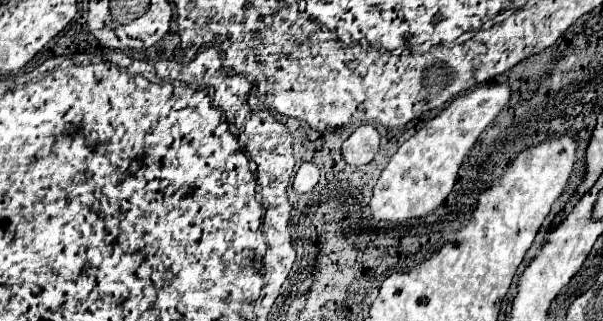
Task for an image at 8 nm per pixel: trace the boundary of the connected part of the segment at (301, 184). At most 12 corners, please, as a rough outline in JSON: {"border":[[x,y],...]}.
{"border":[[302,163],[294,175],[294,191],[308,193],[318,183],[314,163]]}

